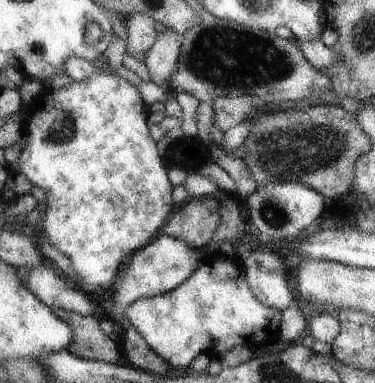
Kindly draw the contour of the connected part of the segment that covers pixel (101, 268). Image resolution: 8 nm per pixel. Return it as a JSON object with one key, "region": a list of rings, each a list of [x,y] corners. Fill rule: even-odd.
{"region":[[[97,70],[89,78],[80,82],[71,81],[71,84],[67,84],[67,86],[39,92],[36,102],[31,108],[27,109],[24,116],[22,140],[25,140],[25,147],[19,152],[16,170],[23,178],[27,178],[33,186],[43,188],[43,192],[45,192],[40,206],[44,210],[43,216],[41,216],[41,221],[37,223],[36,227],[45,234],[49,244],[55,250],[59,250],[71,262],[73,272],[85,284],[101,286],[101,288],[107,286],[107,284],[112,284],[112,280],[119,272],[119,268],[123,266],[126,258],[158,234],[159,228],[163,226],[165,218],[169,216],[169,212],[173,208],[171,200],[173,186],[167,180],[166,167],[164,167],[163,159],[157,153],[156,142],[147,133],[147,124],[145,124],[147,114],[148,111],[133,84],[129,84],[127,80],[117,74],[107,74],[107,72]]]}

